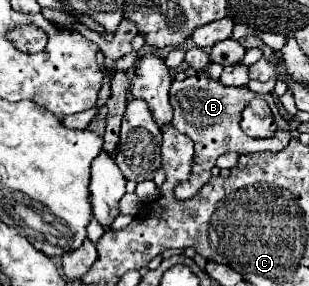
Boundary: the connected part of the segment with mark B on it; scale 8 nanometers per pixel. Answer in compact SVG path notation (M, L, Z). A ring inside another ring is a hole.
M201 71L193 77L187 77L185 81L173 81L171 85L171 105L173 105L173 127L191 137L193 145L195 145L195 159L193 159L193 169L191 169L191 177L187 181L181 181L175 187L175 197L179 201L191 199L199 193L199 189L209 181L211 177L211 169L215 167L215 161L219 155L227 153L227 151L235 151L235 153L279 153L281 149L287 147L291 133L289 133L289 123L279 115L273 95L267 93L263 95L263 99L269 103L275 123L277 123L277 133L271 139L253 139L247 137L245 133L241 133L239 129L239 117L243 107L257 97L257 93L249 91L249 87L227 87L221 85L221 81L213 81L209 77L207 71Z

